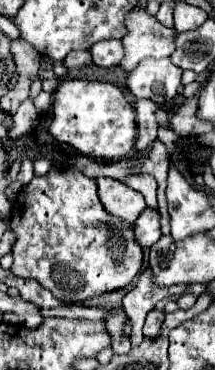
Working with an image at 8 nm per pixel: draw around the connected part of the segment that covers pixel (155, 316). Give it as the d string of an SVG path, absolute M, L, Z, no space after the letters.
M152 309L146 317L146 323L144 323L144 335L146 337L156 337L160 333L160 327L162 327L162 321L164 321L164 311L156 311Z

